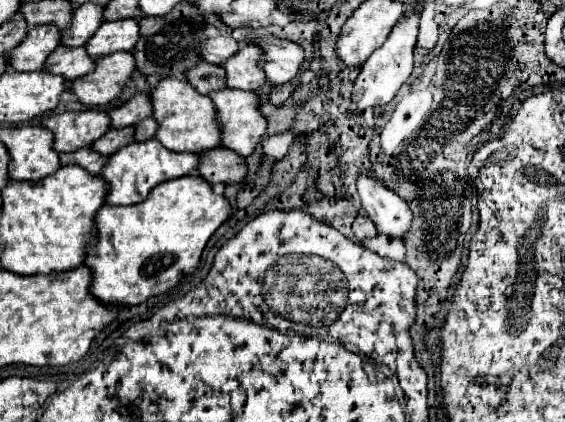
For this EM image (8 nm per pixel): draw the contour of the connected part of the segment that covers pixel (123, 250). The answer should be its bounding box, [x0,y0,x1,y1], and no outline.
[84,174,232,306]

